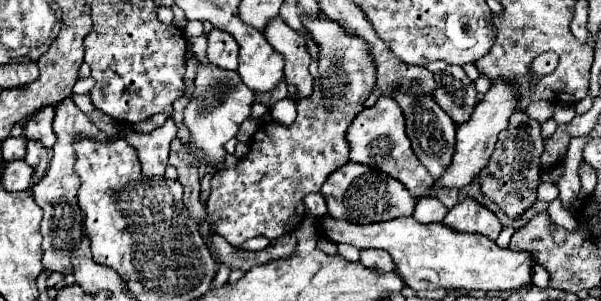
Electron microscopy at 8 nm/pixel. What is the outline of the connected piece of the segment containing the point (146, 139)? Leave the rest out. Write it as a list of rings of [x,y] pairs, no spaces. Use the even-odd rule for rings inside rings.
[[[172,119],[166,121],[166,125],[154,129],[152,133],[138,133],[134,129],[121,130],[117,137],[123,137],[136,149],[138,161],[142,165],[142,173],[146,177],[160,177],[164,175],[164,169],[168,165],[168,153],[170,153],[170,141],[176,137],[176,125]]]

